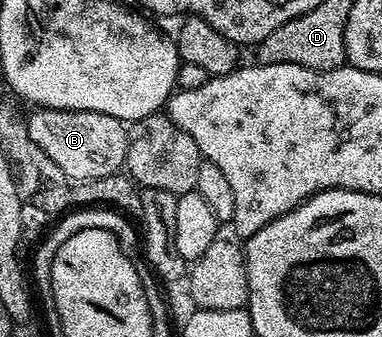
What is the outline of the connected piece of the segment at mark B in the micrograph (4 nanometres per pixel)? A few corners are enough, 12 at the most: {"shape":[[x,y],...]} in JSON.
{"shape":[[37,107],[29,136],[68,179],[124,168],[116,115]]}

